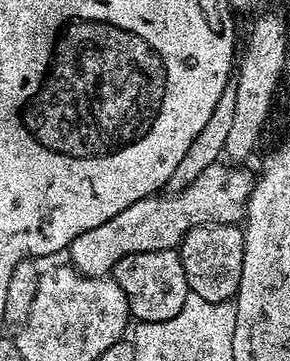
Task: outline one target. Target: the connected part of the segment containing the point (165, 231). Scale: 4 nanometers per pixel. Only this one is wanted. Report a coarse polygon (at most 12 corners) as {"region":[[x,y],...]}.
{"region":[[227,163],[77,235],[70,264],[110,274],[178,246],[205,218],[242,222],[252,174]]}

